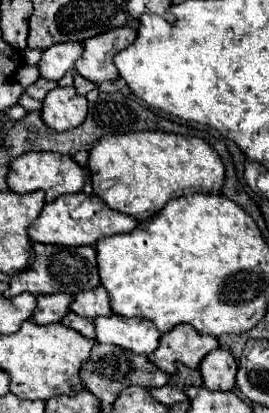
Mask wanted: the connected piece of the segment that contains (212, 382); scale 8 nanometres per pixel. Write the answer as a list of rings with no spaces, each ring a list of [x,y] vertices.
[[[217,348],[201,360],[199,372],[203,376],[203,386],[207,390],[223,390],[225,392],[235,386],[237,362],[227,350]]]

